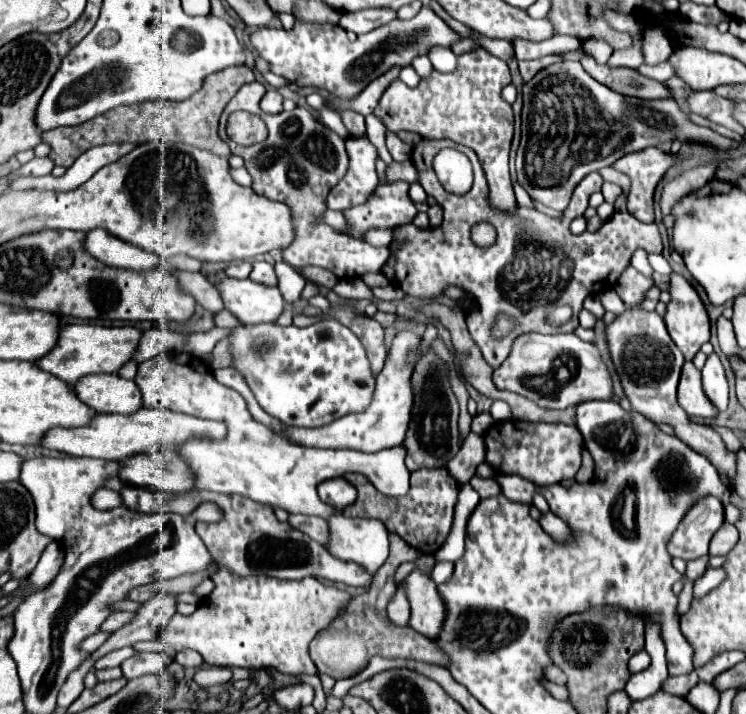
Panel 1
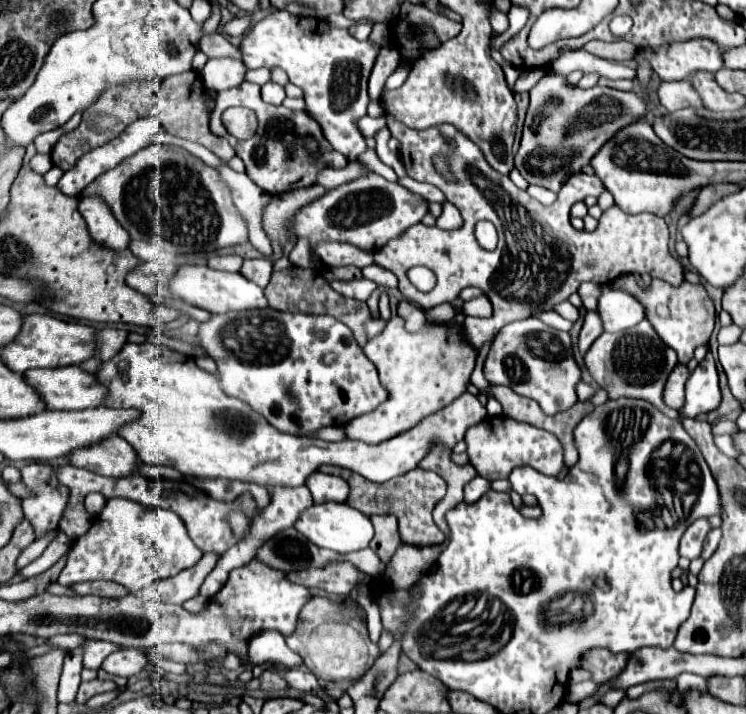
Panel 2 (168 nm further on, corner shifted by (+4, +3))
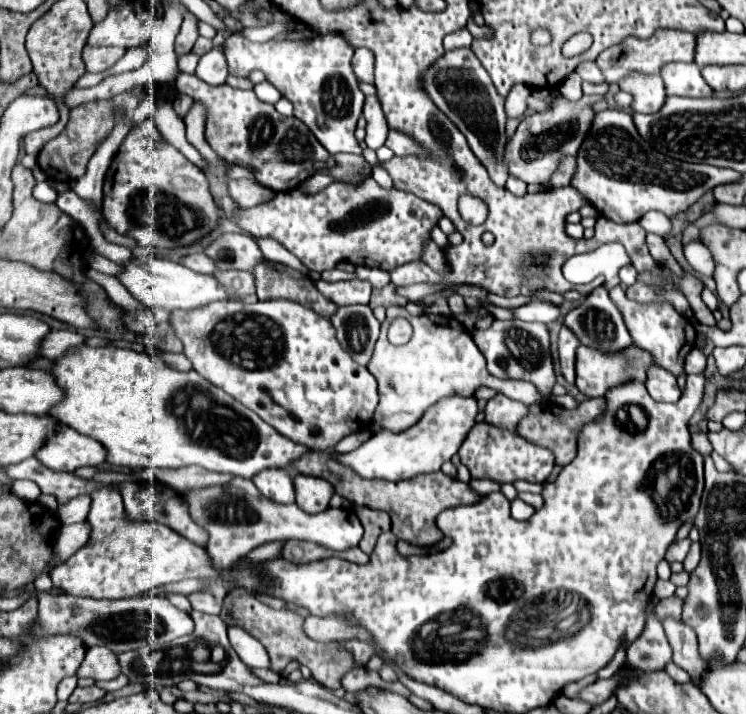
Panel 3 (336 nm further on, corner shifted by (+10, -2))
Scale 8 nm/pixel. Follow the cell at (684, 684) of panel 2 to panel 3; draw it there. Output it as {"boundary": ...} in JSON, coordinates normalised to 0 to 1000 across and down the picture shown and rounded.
{"boundary":[[[897,927],[897,933],[891,933],[891,941],[905,952],[905,955],[913,955],[913,958],[918,958],[918,955],[924,955],[926,950],[924,950],[924,944],[918,944],[918,938],[913,938],[908,930],[902,930],[902,927]]]}

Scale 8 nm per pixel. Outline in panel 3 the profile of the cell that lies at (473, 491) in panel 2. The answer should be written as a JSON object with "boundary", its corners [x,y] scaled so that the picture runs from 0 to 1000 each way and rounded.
{"boundary":[[[631,672],[629,681],[631,681],[631,686],[634,686],[637,692],[642,689],[645,695],[653,695],[655,689],[664,689],[664,686],[672,683],[672,678],[666,678],[666,675],[655,675],[655,672]]]}

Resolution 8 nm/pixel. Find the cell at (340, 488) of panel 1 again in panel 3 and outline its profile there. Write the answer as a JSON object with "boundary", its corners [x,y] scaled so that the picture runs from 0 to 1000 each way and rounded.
{"boundary":[[[398,664],[393,669],[395,675],[395,692],[398,692],[398,706],[403,711],[409,711],[412,717],[430,717],[441,711],[441,703],[449,692],[446,681],[441,681],[441,675],[430,672],[430,669],[420,669],[420,667],[409,667],[409,664]]]}

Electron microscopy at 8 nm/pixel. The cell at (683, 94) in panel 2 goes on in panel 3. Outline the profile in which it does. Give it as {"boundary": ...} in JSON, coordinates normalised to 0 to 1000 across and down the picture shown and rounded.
{"boundary":[[[846,104],[846,109],[835,109],[830,115],[832,126],[843,129],[849,134],[849,154],[862,157],[862,160],[878,160],[889,151],[894,140],[891,118],[889,112],[881,109],[865,109],[859,104]]]}

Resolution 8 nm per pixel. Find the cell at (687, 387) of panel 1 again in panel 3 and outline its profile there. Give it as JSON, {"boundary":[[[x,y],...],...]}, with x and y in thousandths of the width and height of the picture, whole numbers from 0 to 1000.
{"boundary":[[[875,513],[875,518],[870,518],[870,535],[865,541],[881,563],[908,563],[913,555],[905,527],[891,515],[886,518],[886,513]]]}

